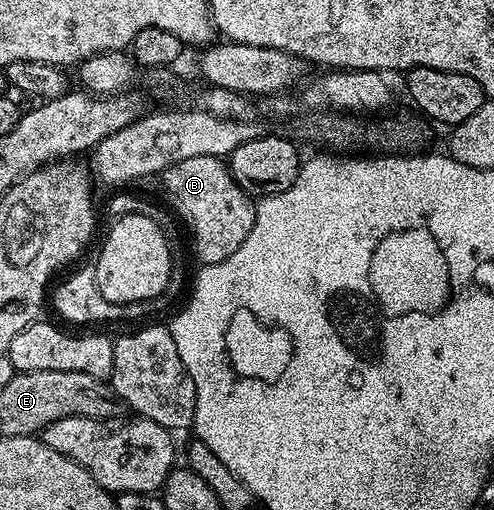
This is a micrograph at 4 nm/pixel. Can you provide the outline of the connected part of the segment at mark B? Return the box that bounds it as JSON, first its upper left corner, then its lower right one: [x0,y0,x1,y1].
[163,157,257,264]

